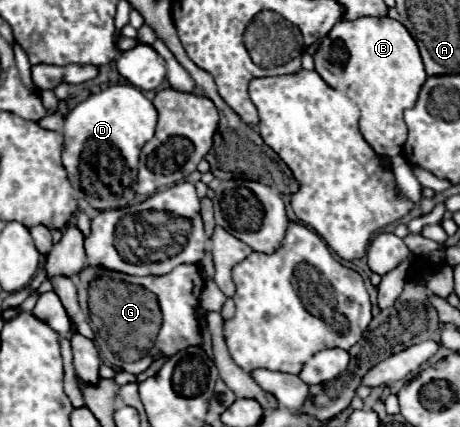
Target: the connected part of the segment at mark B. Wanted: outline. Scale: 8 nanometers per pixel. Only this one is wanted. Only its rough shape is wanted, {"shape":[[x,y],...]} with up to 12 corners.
{"shape":[[391,17],[339,21],[315,71],[379,155],[407,139],[427,73]]}

